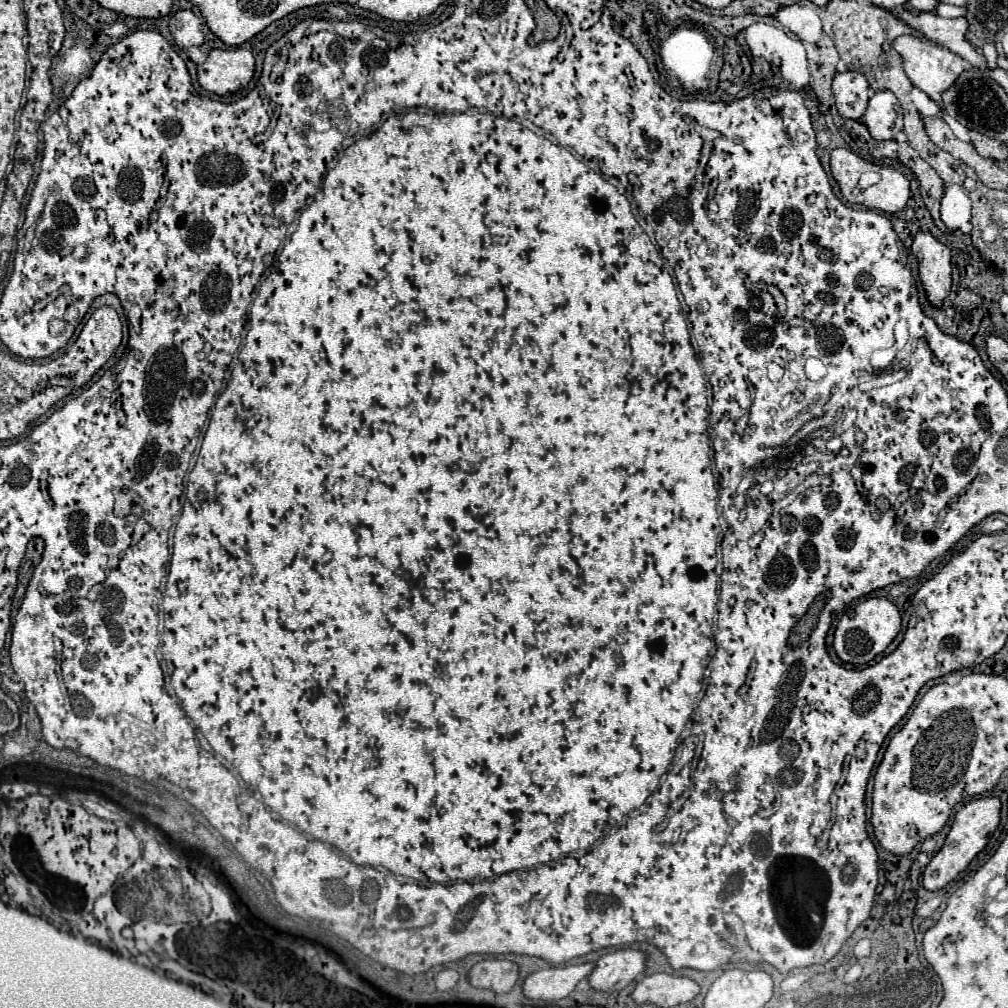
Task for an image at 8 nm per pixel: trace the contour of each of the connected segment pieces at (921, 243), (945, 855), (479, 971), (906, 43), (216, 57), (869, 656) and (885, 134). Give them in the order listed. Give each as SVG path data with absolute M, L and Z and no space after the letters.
M920 231L914 237L912 253L918 259L918 275L920 275L920 281L922 281L922 287L926 291L930 305L942 307L942 301L950 293L950 285L952 285L952 279L950 279L950 249L946 245L942 245L940 241L936 241L930 233Z
M978 797L968 801L952 821L952 829L944 841L944 847L932 857L932 861L926 865L922 873L922 885L926 891L938 891L952 879L956 879L968 863L986 847L988 835L996 831L1000 823L1000 799L998 797Z
M484 959L470 969L468 977L472 987L508 993L518 979L518 965L506 959Z
M902 35L898 39L894 39L894 49L902 55L904 61L904 71L910 77L912 85L918 87L920 91L924 91L930 99L934 99L936 103L942 103L942 93L948 91L952 87L952 83L960 77L960 73L964 71L962 67L962 59L952 53L950 49L944 49L932 41L922 41L910 35Z
M234 47L234 49L212 49L204 63L198 65L198 83L202 89L216 93L216 95L228 95L238 91L240 87L246 87L254 75L254 55L248 49Z
M872 597L856 603L850 611L842 615L834 631L834 651L844 663L862 665L878 657L900 631L900 613L888 597Z
M878 91L870 97L864 125L878 141L894 139L902 131L902 107L892 91Z

